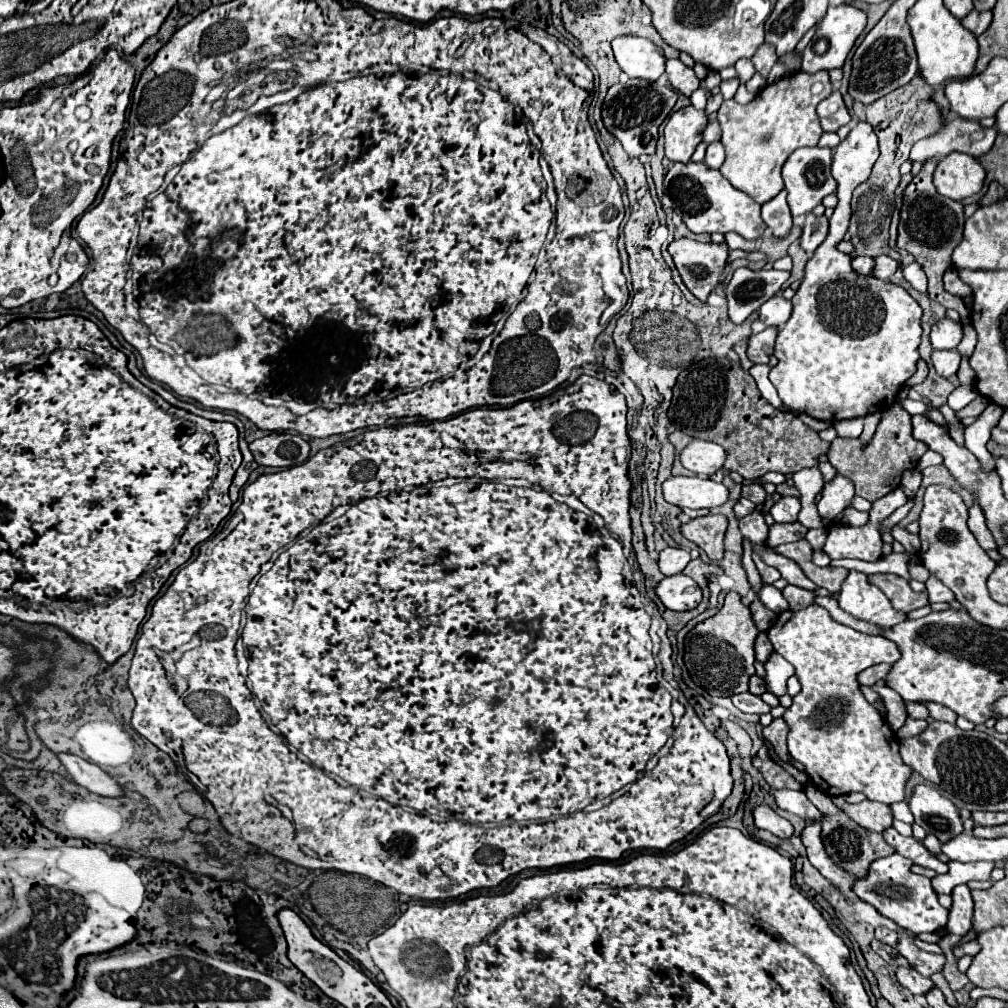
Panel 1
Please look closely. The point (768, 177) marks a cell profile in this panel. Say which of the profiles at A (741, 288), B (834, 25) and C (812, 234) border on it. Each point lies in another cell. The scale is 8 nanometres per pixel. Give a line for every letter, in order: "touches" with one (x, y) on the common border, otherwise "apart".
A: apart
B: touches (814, 73)
C: apart

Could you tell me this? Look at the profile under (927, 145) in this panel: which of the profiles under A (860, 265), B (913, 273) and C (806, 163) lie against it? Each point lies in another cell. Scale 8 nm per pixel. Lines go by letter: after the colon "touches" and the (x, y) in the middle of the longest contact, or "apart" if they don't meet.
A: apart
B: apart
C: apart

